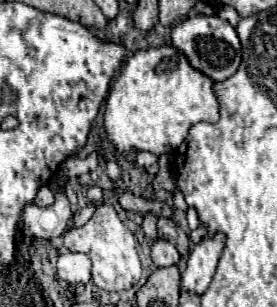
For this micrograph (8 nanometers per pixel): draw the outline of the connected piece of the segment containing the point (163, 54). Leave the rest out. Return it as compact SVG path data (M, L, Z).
M162 45L138 51L124 63L106 101L104 129L120 155L130 151L162 155L168 149L176 149L194 123L216 119L218 103L212 93L212 81L200 71L192 71L180 51Z

